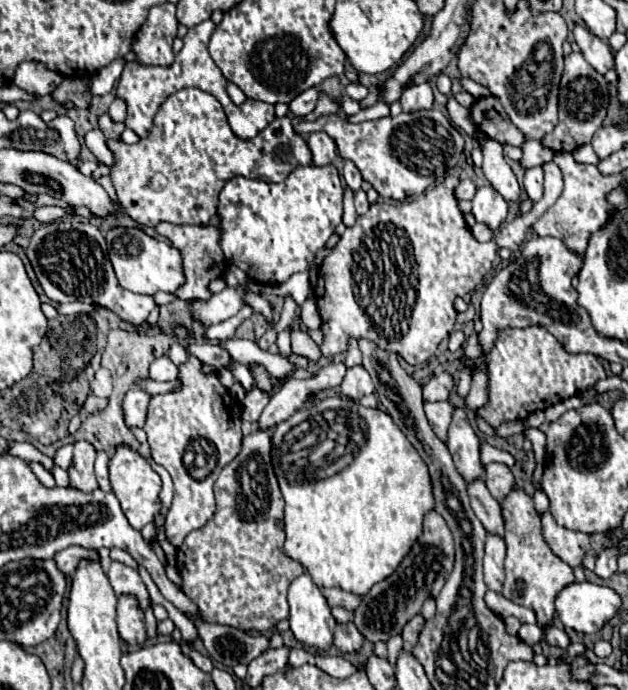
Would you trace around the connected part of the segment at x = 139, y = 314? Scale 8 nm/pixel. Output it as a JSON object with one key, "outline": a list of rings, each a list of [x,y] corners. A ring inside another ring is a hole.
{"outline":[[[65,215],[63,219],[53,221],[49,225],[41,225],[31,237],[31,243],[27,247],[27,257],[33,265],[33,271],[45,295],[55,303],[71,303],[71,301],[95,303],[117,313],[123,321],[129,321],[131,325],[145,323],[147,315],[155,307],[151,295],[139,295],[127,291],[117,283],[115,271],[107,257],[107,243],[103,233],[95,225],[81,223],[71,215]]]}

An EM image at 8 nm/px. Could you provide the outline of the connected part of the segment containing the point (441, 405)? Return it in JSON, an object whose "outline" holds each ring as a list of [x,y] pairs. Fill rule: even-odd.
{"outline":[[[423,401],[425,403],[425,415],[429,419],[431,429],[435,431],[435,435],[445,441],[447,439],[447,427],[451,423],[451,413],[453,413],[453,405],[449,401]]]}

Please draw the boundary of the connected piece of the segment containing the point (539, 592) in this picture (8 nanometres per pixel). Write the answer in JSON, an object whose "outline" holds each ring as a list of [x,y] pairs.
{"outline":[[[513,487],[511,493],[501,503],[503,521],[505,521],[505,543],[507,543],[507,559],[505,559],[505,581],[503,595],[517,605],[529,607],[537,613],[537,625],[545,627],[551,623],[555,615],[555,595],[569,583],[575,581],[573,569],[565,565],[547,545],[541,533],[541,515],[533,507],[533,499],[519,487]]]}

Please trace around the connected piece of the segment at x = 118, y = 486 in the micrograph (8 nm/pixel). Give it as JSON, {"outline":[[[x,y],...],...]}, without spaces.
{"outline":[[[119,445],[115,449],[115,455],[109,459],[109,479],[111,479],[111,489],[117,495],[131,527],[141,529],[145,523],[151,523],[153,517],[159,513],[157,495],[161,491],[161,477],[151,469],[151,465],[129,445]]]}

